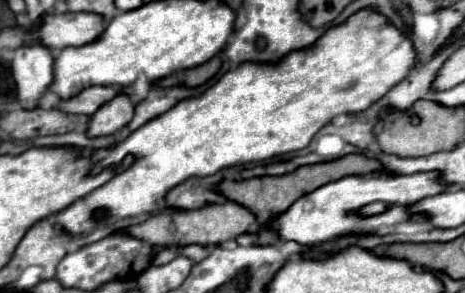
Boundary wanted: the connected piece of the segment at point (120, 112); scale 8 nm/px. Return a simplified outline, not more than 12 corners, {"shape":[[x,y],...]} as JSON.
{"shape":[[128,96],[104,104],[88,124],[88,136],[110,136],[134,116]]}

